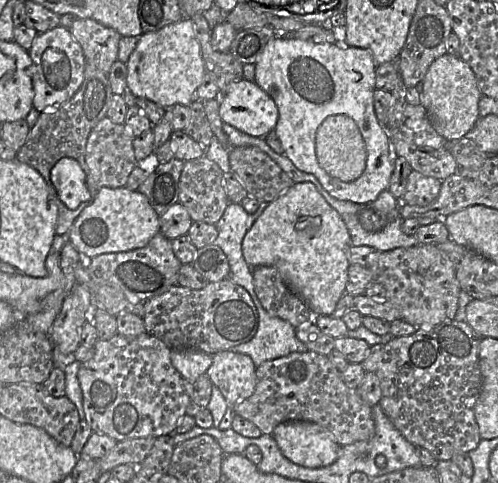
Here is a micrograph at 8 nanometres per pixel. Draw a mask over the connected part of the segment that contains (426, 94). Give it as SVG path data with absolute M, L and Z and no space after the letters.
M445 54L437 58L415 88L419 88L421 105L425 108L432 126L448 142L466 137L480 117L478 103L482 93L477 77L459 56Z

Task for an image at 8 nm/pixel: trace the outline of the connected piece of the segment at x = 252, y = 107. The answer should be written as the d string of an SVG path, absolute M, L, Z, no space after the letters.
M241 81L229 85L225 94L220 96L219 115L223 122L250 136L263 138L274 130L278 121L278 109L273 99L254 81Z

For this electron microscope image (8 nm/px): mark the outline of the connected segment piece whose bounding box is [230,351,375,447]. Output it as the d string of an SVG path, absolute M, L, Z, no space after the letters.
M293 352L287 356L264 361L256 368L257 383L253 394L247 399L230 405L235 415L254 423L262 434L271 435L275 427L288 421L307 421L317 423L328 429L342 447L361 441L368 441L375 435L372 407L358 394L357 389L349 387L342 379L328 356L317 352Z

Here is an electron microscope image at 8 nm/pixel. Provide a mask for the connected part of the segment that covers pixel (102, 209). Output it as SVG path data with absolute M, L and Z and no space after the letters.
M102 187L76 218L68 233L68 240L81 257L94 258L106 253L143 248L158 232L160 216L143 193L127 187Z

